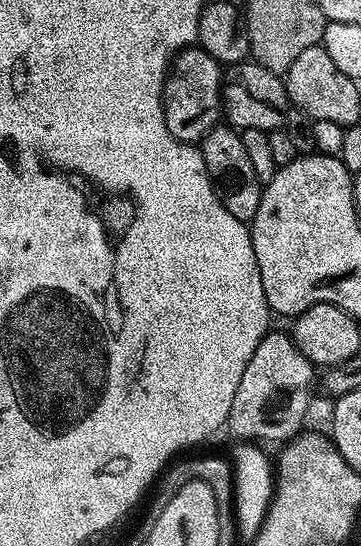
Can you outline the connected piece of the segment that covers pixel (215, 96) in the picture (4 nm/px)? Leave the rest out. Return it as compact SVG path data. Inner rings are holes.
M202 47L179 50L163 83L163 114L169 131L178 141L202 142L220 124L223 111L224 70Z

